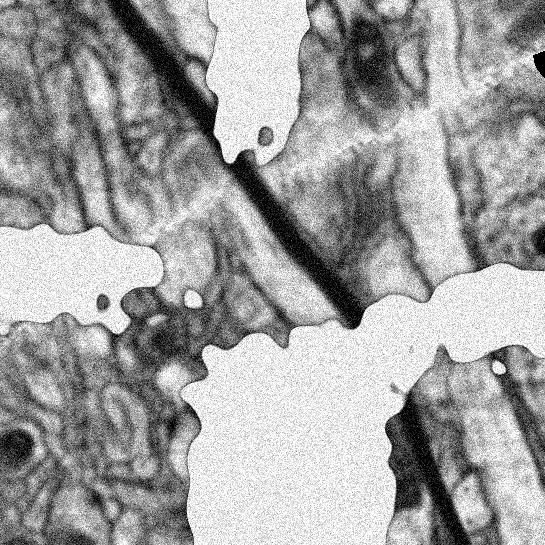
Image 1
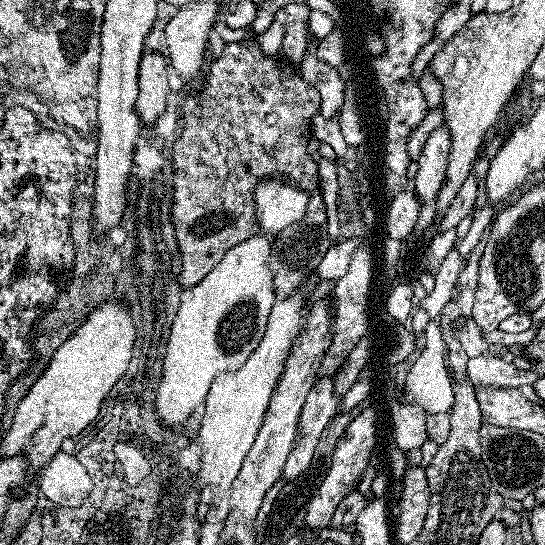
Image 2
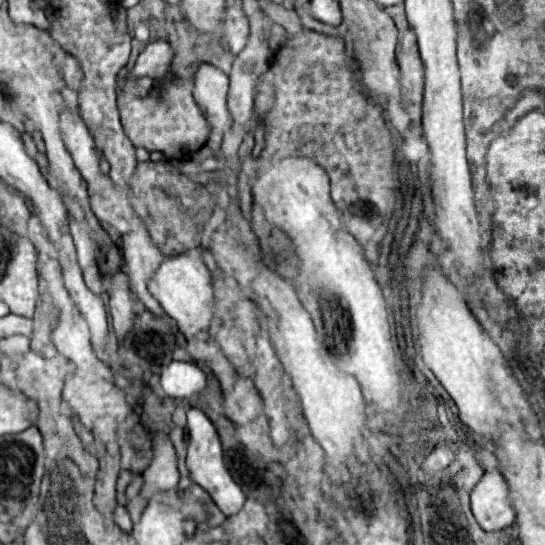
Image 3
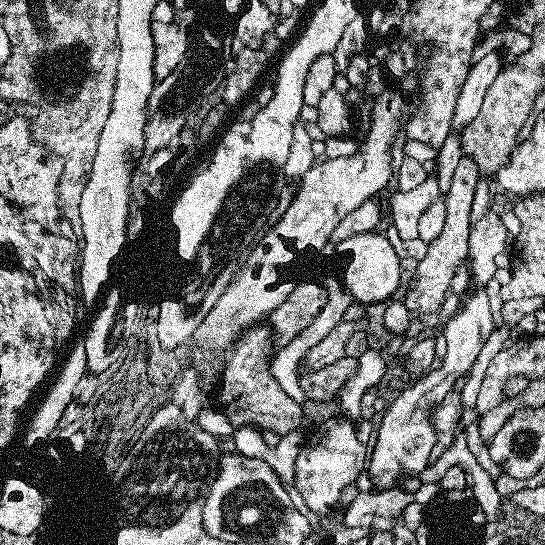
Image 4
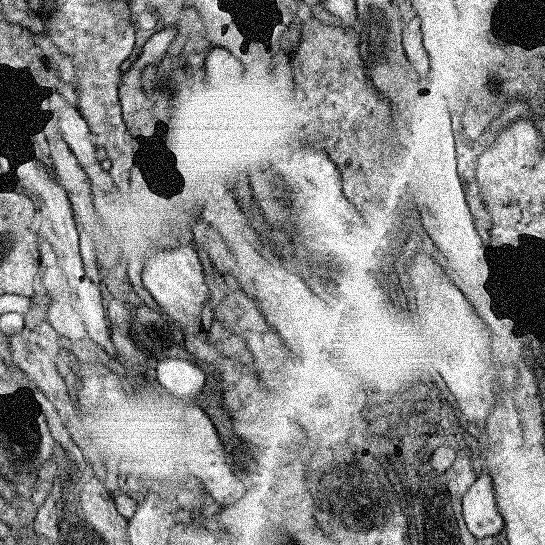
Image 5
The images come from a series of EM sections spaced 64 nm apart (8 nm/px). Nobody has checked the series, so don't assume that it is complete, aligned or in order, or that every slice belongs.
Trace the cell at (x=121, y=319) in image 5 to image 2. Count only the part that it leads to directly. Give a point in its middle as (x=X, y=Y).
(x=399, y=304)

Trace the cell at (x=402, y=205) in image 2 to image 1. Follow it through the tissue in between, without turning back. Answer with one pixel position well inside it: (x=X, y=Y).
(x=128, y=204)

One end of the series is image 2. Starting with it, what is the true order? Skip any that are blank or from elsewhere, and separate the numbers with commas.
2, 3, 5, 1, 4

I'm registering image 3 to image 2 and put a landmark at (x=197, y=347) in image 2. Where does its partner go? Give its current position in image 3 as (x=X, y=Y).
(x=372, y=350)

